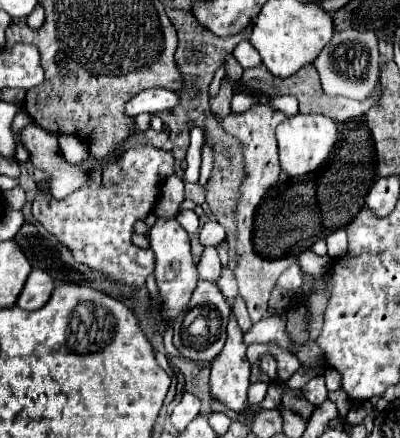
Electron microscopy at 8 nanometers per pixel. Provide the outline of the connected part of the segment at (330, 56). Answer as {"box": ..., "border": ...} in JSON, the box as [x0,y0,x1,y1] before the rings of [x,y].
{"box":[313,31,379,99],"border":[[[335,31],[331,41],[313,63],[321,75],[321,85],[327,95],[345,95],[351,99],[365,99],[379,83],[379,51],[377,37],[371,31]]]}

